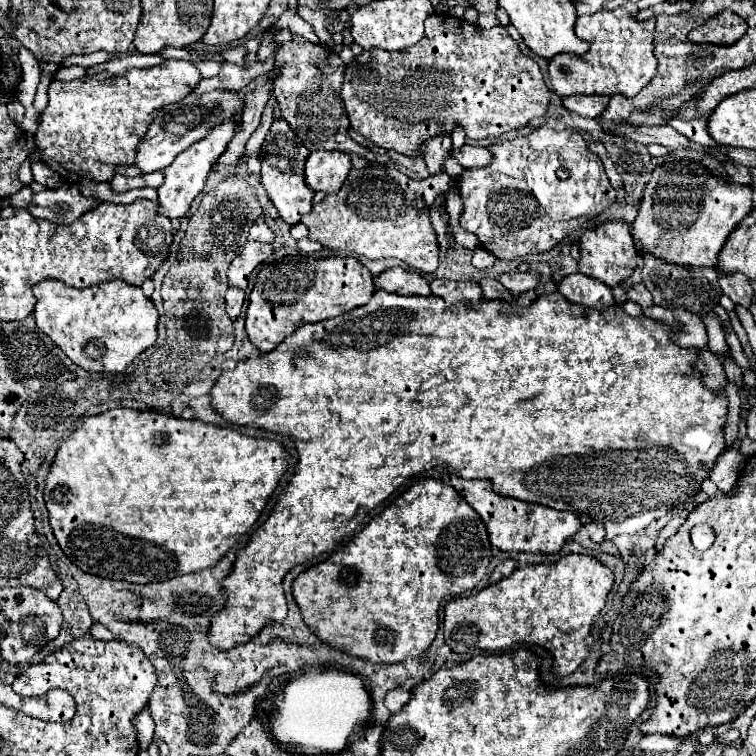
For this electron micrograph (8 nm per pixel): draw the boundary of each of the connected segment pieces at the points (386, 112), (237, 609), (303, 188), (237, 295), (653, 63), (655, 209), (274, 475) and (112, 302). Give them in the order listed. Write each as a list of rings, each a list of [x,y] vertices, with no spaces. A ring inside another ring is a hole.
[[[431,14],[427,18],[425,36],[411,50],[365,50],[347,64],[341,90],[351,128],[369,142],[409,158],[421,158],[421,144],[429,138],[451,134],[455,126],[467,130],[467,138],[471,140],[499,138],[501,134],[525,128],[533,118],[545,116],[549,94],[539,66],[521,54],[517,42],[505,28],[483,30],[445,14]]]
[[[377,290],[371,298],[369,304],[365,304],[363,308],[355,308],[351,312],[345,312],[337,318],[331,318],[331,320],[321,320],[321,322],[315,322],[315,324],[303,324],[299,326],[287,340],[283,340],[279,344],[277,350],[273,352],[267,352],[267,354],[259,354],[257,358],[247,358],[243,362],[237,362],[237,368],[235,370],[225,370],[213,384],[211,388],[211,408],[229,424],[239,424],[239,426],[251,426],[251,428],[259,428],[259,430],[267,430],[267,432],[279,432],[283,436],[289,436],[295,446],[297,446],[297,454],[299,454],[299,462],[295,466],[295,474],[291,476],[287,488],[285,488],[285,494],[277,496],[277,502],[269,514],[269,518],[253,532],[249,544],[237,552],[237,558],[233,562],[233,570],[227,578],[221,580],[221,590],[225,594],[225,606],[223,610],[219,610],[213,618],[211,618],[211,624],[209,624],[209,642],[211,646],[219,648],[219,650],[231,650],[243,642],[249,642],[251,636],[255,636],[263,626],[267,626],[269,622],[283,622],[285,616],[287,616],[287,602],[285,602],[285,596],[283,596],[283,576],[297,564],[303,564],[303,562],[309,562],[329,550],[335,548],[335,540],[333,536],[337,534],[337,528],[341,528],[341,532],[349,534],[353,532],[367,516],[367,512],[371,512],[377,504],[381,504],[387,496],[391,496],[395,491],[400,490],[400,495],[406,492],[416,481],[421,478],[436,478],[442,472],[448,472],[449,474],[457,474],[461,478],[481,478],[481,480],[489,480],[493,482],[493,490],[499,494],[499,496],[507,496],[507,498],[517,498],[517,500],[525,500],[525,502],[535,502],[535,504],[543,504],[543,506],[549,506],[549,508],[555,508],[555,510],[569,510],[569,512],[575,512],[577,516],[587,516],[591,518],[593,522],[601,522],[605,524],[607,520],[613,522],[613,516],[625,516],[629,514],[629,504],[639,504],[639,506],[647,506],[647,504],[655,504],[655,502],[629,502],[629,500],[663,500],[663,508],[681,508],[689,498],[693,498],[697,492],[699,492],[699,486],[703,482],[705,476],[709,476],[711,468],[715,466],[715,460],[717,456],[723,452],[725,448],[725,438],[723,438],[723,424],[725,424],[725,418],[727,418],[727,396],[725,394],[713,394],[711,390],[707,390],[701,382],[701,374],[693,370],[693,362],[697,360],[697,352],[691,348],[679,348],[677,344],[671,342],[671,334],[673,330],[661,322],[655,322],[647,316],[639,316],[639,318],[631,318],[621,306],[611,306],[607,310],[593,310],[593,308],[583,308],[583,306],[577,306],[577,304],[571,304],[567,298],[563,298],[559,292],[553,292],[553,294],[545,294],[541,298],[537,298],[531,306],[527,308],[519,308],[519,306],[509,306],[501,300],[481,300],[477,306],[473,308],[467,308],[465,304],[459,304],[459,306],[445,306],[441,304],[441,308],[423,308],[423,298],[421,296],[399,296],[399,294],[391,294],[387,290]]]
[[[279,118],[273,122],[263,146],[261,146],[261,184],[267,190],[273,206],[281,214],[283,222],[287,226],[295,226],[301,222],[305,214],[313,210],[313,192],[309,190],[305,182],[305,160],[311,152],[299,142],[295,132],[289,128],[289,124]]]
[[[229,288],[225,294],[227,300],[227,314],[231,314],[231,320],[235,320],[243,308],[245,302],[245,290],[241,288]]]
[[[627,2],[613,12],[603,10],[591,16],[579,16],[575,22],[575,32],[579,38],[585,38],[591,48],[583,56],[559,54],[559,58],[549,62],[553,92],[561,98],[573,94],[623,94],[625,98],[633,98],[643,86],[647,86],[657,70],[657,58],[653,54],[655,20],[639,22],[635,18],[637,12],[637,4]]]
[[[685,160],[669,162],[651,174],[651,180],[645,186],[643,200],[639,206],[639,214],[635,222],[631,224],[631,234],[637,242],[641,242],[641,248],[669,264],[679,266],[709,266],[713,268],[717,262],[717,256],[729,238],[729,234],[741,224],[741,220],[751,212],[751,186],[739,186],[735,182],[725,182],[713,174],[707,174],[707,170],[699,164],[691,164]]]
[[[115,408],[115,410],[101,412],[97,416],[89,416],[77,430],[71,432],[69,438],[61,442],[55,454],[55,460],[51,464],[51,470],[45,476],[43,500],[49,512],[49,524],[57,538],[57,544],[75,566],[79,566],[87,574],[95,574],[101,578],[149,584],[157,580],[171,580],[179,576],[177,572],[189,574],[189,572],[199,572],[199,570],[215,566],[215,562],[219,562],[225,556],[225,552],[233,548],[235,542],[245,532],[249,532],[251,526],[257,522],[261,510],[265,508],[269,496],[277,488],[277,482],[287,468],[287,460],[289,456],[285,448],[275,440],[249,438],[231,428],[219,428],[219,426],[203,424],[197,420],[179,420],[175,416],[165,416],[165,414],[155,414],[155,412],[151,414],[151,412],[131,410],[131,408]]]
[[[43,280],[33,286],[37,298],[37,326],[83,370],[123,372],[157,340],[157,308],[139,286],[109,280],[87,288],[71,288],[61,280]]]

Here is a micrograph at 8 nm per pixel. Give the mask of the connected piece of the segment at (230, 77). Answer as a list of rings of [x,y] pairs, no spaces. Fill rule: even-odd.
[[[278,44],[273,54],[265,62],[255,62],[251,68],[243,68],[243,66],[225,62],[225,66],[221,68],[221,72],[217,76],[213,76],[213,78],[203,78],[197,84],[195,92],[203,94],[203,92],[217,90],[217,88],[223,88],[223,90],[243,90],[243,88],[247,88],[249,82],[253,82],[255,78],[259,78],[261,74],[265,74],[265,72],[269,72],[273,68],[275,55],[280,48],[281,44]]]

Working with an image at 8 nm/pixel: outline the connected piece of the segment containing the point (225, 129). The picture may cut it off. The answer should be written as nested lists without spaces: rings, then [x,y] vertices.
[[[231,120],[223,122],[221,126],[217,126],[211,134],[207,134],[207,138],[203,138],[203,142],[197,142],[195,146],[189,146],[183,154],[179,154],[179,158],[175,158],[175,162],[171,166],[167,166],[165,174],[165,182],[161,188],[157,188],[157,202],[159,202],[159,210],[163,216],[177,220],[183,218],[189,212],[189,206],[193,202],[193,198],[203,190],[205,180],[211,172],[211,166],[217,162],[217,158],[227,150],[229,140],[235,134],[235,124]]]

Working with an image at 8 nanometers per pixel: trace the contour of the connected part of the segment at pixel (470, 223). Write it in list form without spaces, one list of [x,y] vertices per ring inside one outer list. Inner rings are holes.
[[[549,118],[545,126],[531,132],[529,136],[493,144],[491,152],[495,154],[491,166],[471,168],[461,174],[461,198],[465,212],[459,224],[467,232],[475,234],[481,246],[499,260],[517,260],[527,254],[543,254],[561,244],[569,234],[581,228],[587,220],[593,220],[605,212],[615,202],[617,192],[609,184],[601,160],[589,152],[581,134],[565,128],[559,120]],[[561,166],[569,168],[569,176],[565,180],[557,178],[557,170]]]

